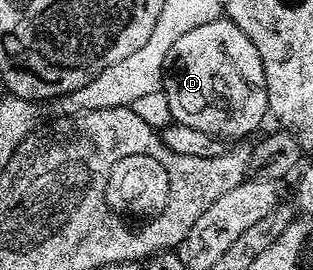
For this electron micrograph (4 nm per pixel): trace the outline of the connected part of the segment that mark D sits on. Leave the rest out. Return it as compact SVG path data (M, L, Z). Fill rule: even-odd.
M219 19L194 27L178 39L172 48L170 64L166 69L166 93L168 89L168 109L175 123L208 132L212 136L229 139L244 137L252 133L264 117L269 116L268 96L266 95L266 75L262 71L262 59L258 59L258 50L254 43L242 35L242 31L233 21Z

